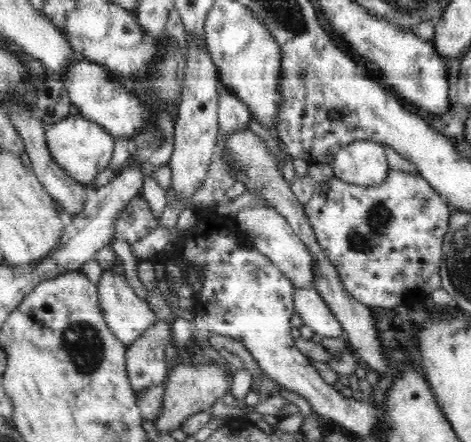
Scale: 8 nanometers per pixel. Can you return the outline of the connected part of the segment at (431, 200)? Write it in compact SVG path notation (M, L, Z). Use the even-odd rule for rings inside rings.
M392 170L388 171L384 182L378 186L357 186L338 180L334 177L327 182L318 183L315 186L315 192L312 198L304 205L305 215L308 222L312 225L314 234L316 235L318 244L322 247L324 255L336 267L337 273L340 275L341 281L345 289L351 294L356 301L366 306L378 306L378 308L394 308L398 305L404 305L405 298L408 298L412 292L417 293L419 296L424 297L432 294L434 290L442 288L441 276L439 273L443 238L449 230L449 216L452 208L448 204L448 200L439 192L436 192L430 183L423 178L418 172L414 174L408 171Z

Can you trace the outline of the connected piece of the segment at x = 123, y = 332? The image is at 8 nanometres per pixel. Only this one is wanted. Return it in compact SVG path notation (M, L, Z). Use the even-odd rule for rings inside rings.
M116 256L117 262L111 269L103 271L101 279L98 283L98 304L104 313L104 320L108 329L112 331L114 336L121 340L126 346L130 346L142 334L146 334L146 330L150 326L154 326L157 322L157 316L149 307L147 301L136 295L136 292L128 285L126 277L124 277L124 268L122 267L122 259Z

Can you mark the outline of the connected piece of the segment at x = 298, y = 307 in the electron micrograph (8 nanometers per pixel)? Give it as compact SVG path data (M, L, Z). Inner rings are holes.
M295 287L292 297L295 313L314 334L324 338L346 338L342 325L314 287Z

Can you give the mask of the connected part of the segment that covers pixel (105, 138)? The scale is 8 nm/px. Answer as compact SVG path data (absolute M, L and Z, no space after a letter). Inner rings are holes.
M80 115L67 117L61 122L47 126L45 137L53 161L82 186L90 185L102 170L108 168L114 152L115 137Z

